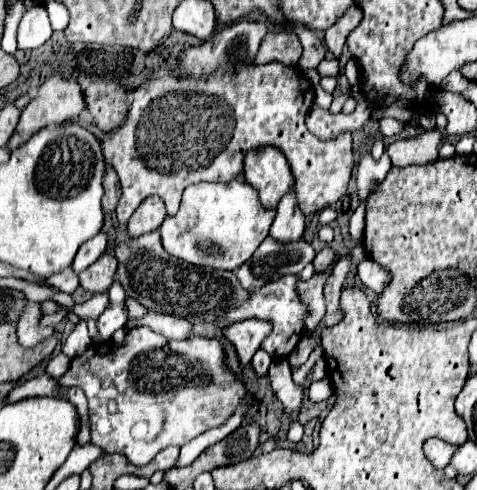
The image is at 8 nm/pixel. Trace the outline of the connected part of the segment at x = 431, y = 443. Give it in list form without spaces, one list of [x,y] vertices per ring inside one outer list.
[[[428,438],[424,442],[424,454],[434,468],[444,468],[450,462],[450,456],[454,454],[454,450],[456,450],[456,446],[446,444],[438,438]]]

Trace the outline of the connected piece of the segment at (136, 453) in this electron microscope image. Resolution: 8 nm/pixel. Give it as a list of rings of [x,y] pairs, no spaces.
[[[132,328],[126,334],[122,346],[104,348],[104,344],[92,344],[84,354],[72,358],[68,372],[58,378],[60,386],[78,386],[84,390],[90,408],[92,444],[104,452],[124,454],[132,464],[146,466],[156,452],[166,446],[184,446],[198,434],[224,424],[234,410],[248,398],[246,420],[252,420],[258,412],[258,400],[248,390],[244,380],[226,366],[226,354],[216,338],[192,336],[186,340],[168,340],[162,348],[152,350],[154,332],[150,328]]]

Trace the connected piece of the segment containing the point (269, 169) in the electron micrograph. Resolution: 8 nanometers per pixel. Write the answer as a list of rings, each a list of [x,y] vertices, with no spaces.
[[[274,146],[248,152],[244,158],[244,178],[258,192],[262,208],[276,208],[282,196],[286,196],[294,186],[290,164]]]

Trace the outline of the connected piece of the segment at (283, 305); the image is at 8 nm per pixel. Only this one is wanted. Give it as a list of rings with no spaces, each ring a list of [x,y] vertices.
[[[282,276],[280,280],[268,282],[262,288],[254,290],[250,294],[250,298],[236,310],[230,310],[226,316],[220,316],[214,324],[216,326],[230,326],[234,322],[242,322],[248,318],[262,318],[262,320],[270,320],[274,324],[270,336],[262,342],[262,348],[272,356],[272,358],[286,358],[296,344],[302,340],[304,336],[304,320],[308,318],[308,306],[304,304],[304,300],[298,294],[296,284],[300,282],[300,276]]]

